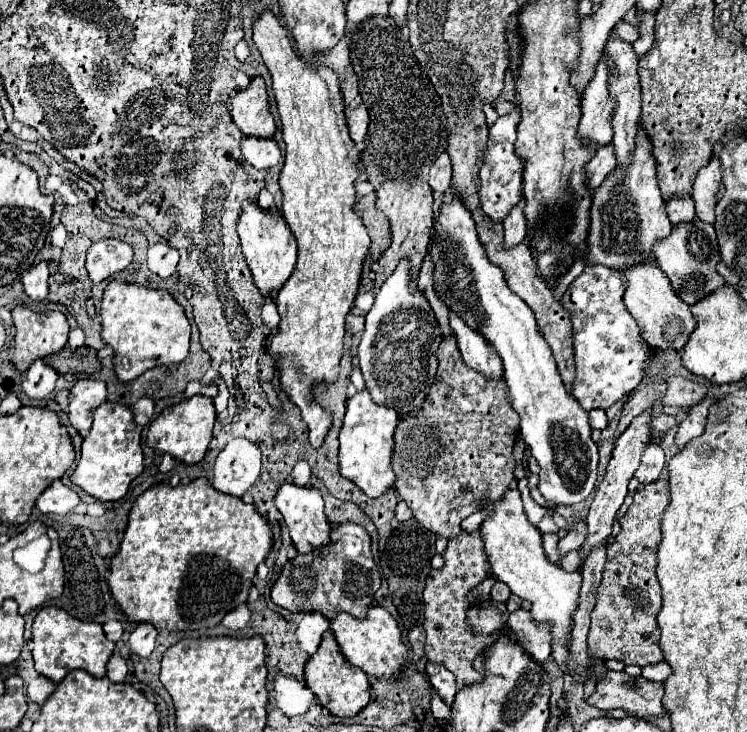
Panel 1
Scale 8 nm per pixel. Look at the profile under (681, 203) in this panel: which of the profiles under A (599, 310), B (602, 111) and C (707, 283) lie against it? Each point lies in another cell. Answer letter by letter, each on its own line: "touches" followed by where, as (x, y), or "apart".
A: apart
B: apart
C: touches (684, 222)

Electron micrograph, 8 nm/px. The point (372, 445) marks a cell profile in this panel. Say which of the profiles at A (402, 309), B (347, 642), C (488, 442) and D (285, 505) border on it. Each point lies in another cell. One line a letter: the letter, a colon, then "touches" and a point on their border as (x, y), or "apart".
A: touches (376, 402)
B: apart
C: touches (392, 454)
D: apart

